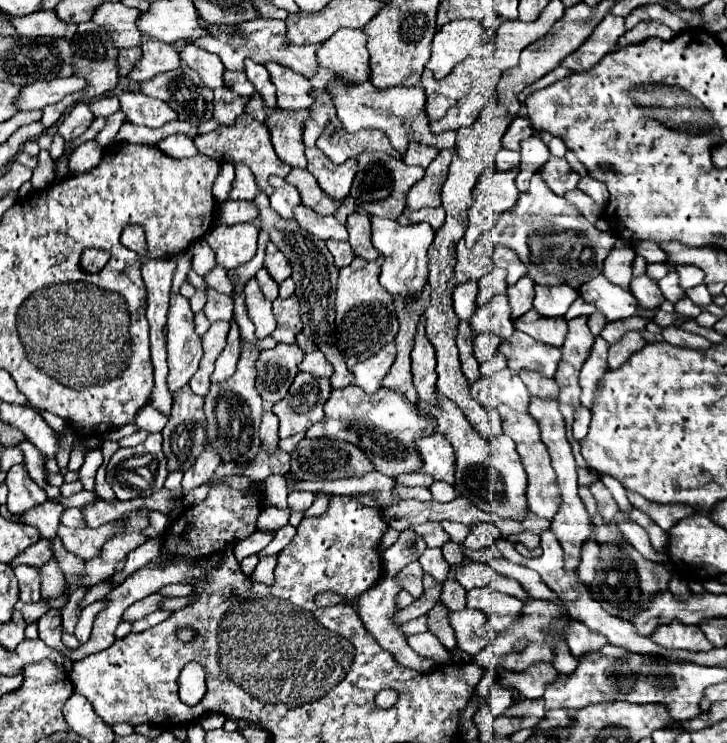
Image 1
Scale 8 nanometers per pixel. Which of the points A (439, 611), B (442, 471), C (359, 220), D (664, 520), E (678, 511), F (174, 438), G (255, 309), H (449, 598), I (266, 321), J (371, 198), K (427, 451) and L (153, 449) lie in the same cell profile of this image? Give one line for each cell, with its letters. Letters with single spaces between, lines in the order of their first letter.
A
B K
C
D E
F
G I
H
J
L

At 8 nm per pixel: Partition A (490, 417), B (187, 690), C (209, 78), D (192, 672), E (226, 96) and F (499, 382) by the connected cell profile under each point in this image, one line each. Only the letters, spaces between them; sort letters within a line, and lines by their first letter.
A
B D
C
E
F

